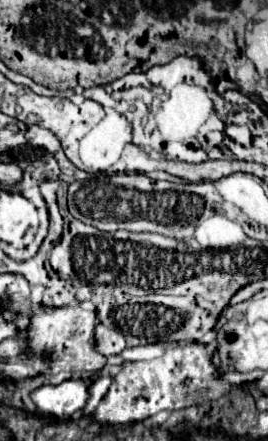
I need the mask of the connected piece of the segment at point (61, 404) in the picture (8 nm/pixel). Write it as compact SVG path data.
M67 379L59 385L41 385L31 393L37 401L37 411L43 415L53 415L55 419L69 419L75 411L85 407L87 401L87 381Z

